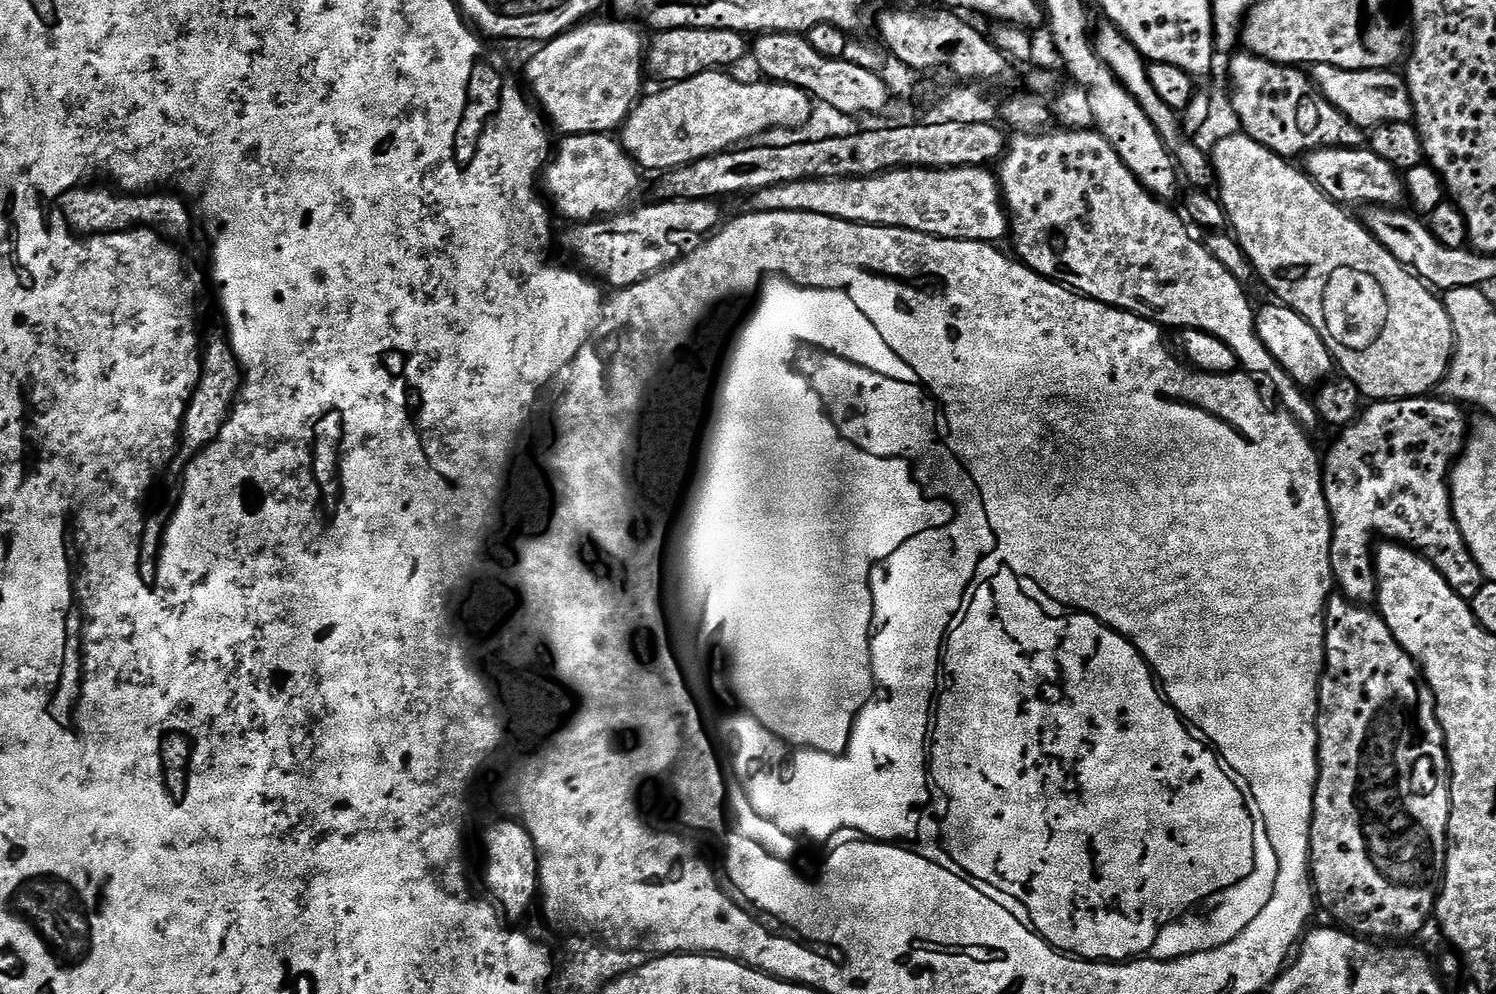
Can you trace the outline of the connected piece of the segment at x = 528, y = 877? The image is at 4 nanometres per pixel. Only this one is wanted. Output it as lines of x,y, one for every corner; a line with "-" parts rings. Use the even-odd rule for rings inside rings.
497,820
489,825
482,838
486,856
486,884
505,912
512,919
523,921
531,909
533,884
537,878
537,848
533,839
525,836
522,826
517,823

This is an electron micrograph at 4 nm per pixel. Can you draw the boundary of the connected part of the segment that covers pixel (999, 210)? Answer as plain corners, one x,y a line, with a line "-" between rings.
987,167
978,168
896,168
892,172
879,172
876,176
840,176
837,180
798,180
789,184
775,184
770,188
759,189
755,193
758,202
757,207
773,212
813,212
814,214
826,214
830,218
849,220
855,224
881,224
891,228
909,228
915,232
925,232
931,236
945,236
947,240
982,240
985,242
1000,242
1000,239
1010,232
1010,213
1006,207
999,179
988,173

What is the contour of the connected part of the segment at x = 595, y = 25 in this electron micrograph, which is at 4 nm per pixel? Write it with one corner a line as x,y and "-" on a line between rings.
592,18
587,22
581,22
574,28
568,29
562,36
556,36
553,40
547,41
532,56
532,61
528,64
528,80
532,83
531,95
538,101
539,107
542,109
543,115
547,117
553,125
557,124
564,134
579,134
581,132
603,132
605,134
615,133
617,130
623,129
624,123
627,122
628,116
633,108
640,103
644,88
644,76
646,77
646,40
640,37
638,29
632,25
632,22
625,22
623,19
616,20
596,20
600,18

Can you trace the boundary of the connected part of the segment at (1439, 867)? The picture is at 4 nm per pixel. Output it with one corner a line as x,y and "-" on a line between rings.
1343,594
1328,597
1324,608
1324,673
1320,676
1320,715
1316,718
1316,733
1320,739
1320,773
1316,779
1314,810
1312,811
1312,833
1310,854
1312,855
1312,886
1318,897
1318,904
1333,916
1337,925
1347,931
1371,938
1376,942
1404,942
1407,936
1416,936
1424,923
1436,911
1436,898
1444,879
1444,867
1448,857
1448,823
1452,809
1452,782
1448,750
1444,746
1444,731
1436,717
1436,699
1430,690
1420,665
1413,660
1404,647
1394,638
1390,626
1379,611
1363,603
1349,600

